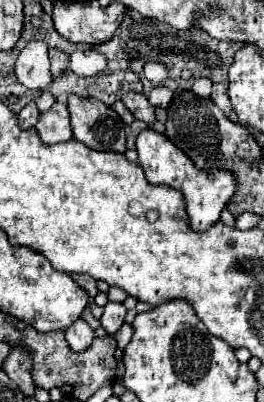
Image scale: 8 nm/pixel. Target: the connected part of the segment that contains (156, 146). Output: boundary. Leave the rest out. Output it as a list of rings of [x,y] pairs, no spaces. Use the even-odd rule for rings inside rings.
[[[144,129],[136,137],[136,151],[138,151],[138,165],[144,169],[148,183],[162,183],[172,189],[178,189],[186,201],[188,225],[196,231],[206,231],[212,223],[218,223],[222,209],[230,201],[236,191],[236,175],[230,171],[212,171],[204,173],[190,163],[190,159],[162,133],[154,129]]]

